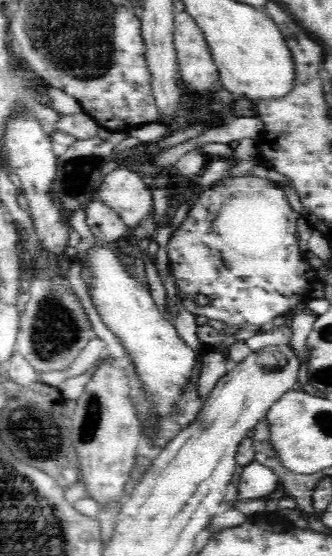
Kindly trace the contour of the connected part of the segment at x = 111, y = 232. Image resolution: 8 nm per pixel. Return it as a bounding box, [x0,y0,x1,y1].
[85,198,128,243]

